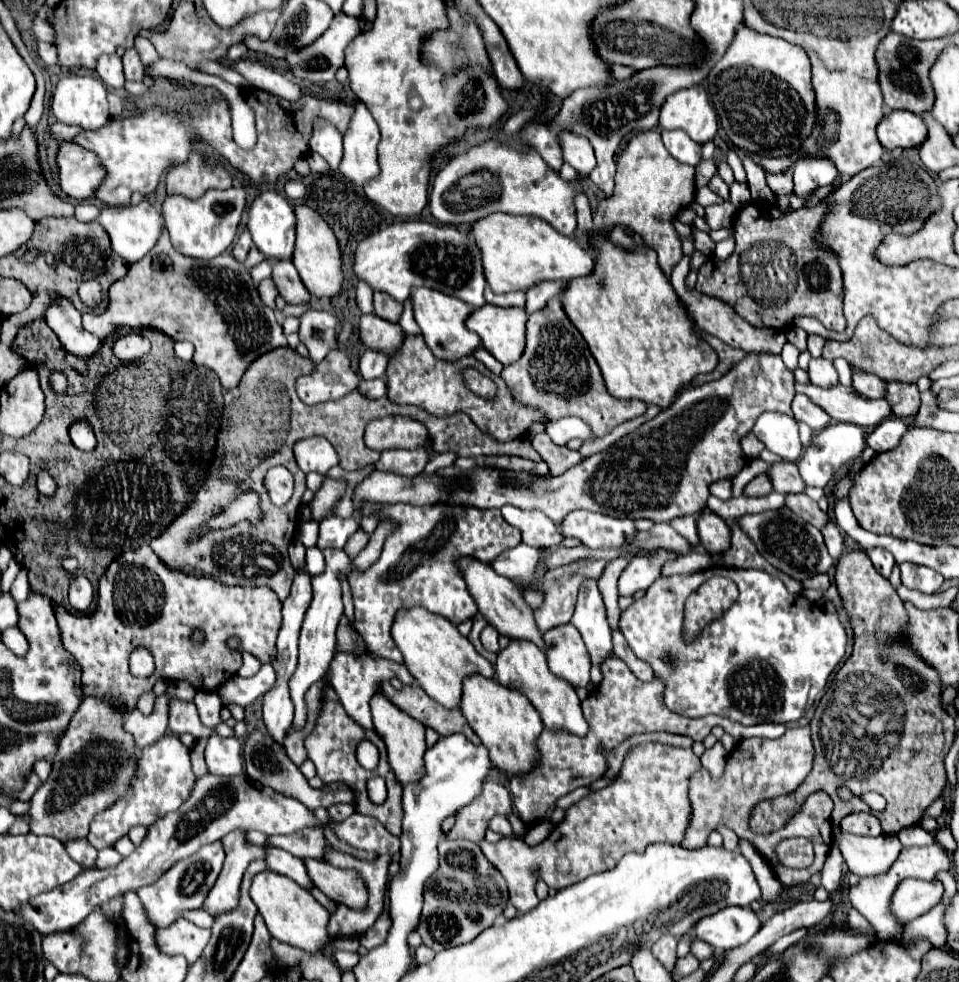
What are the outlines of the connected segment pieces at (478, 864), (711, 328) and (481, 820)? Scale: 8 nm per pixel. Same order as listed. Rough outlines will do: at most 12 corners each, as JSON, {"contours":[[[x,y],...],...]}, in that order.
{"contours":[[[439,844],[417,932],[453,948],[503,914],[507,884],[481,850]],[[691,256],[671,284],[707,334],[745,352],[781,352],[783,330],[755,328],[731,306],[685,288]],[[487,780],[457,812],[447,838],[485,838],[495,814],[511,812],[509,790]]]}

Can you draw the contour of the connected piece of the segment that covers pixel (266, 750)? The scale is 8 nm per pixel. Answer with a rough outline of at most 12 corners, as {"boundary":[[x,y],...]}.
{"boundary":[[261,726],[243,744],[251,780],[307,808],[353,804],[347,784],[315,790]]}

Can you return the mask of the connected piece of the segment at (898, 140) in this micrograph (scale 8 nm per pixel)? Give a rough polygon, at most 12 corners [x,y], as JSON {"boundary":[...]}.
{"boundary":[[895,110],[877,136],[887,150],[917,148],[927,138],[921,116]]}

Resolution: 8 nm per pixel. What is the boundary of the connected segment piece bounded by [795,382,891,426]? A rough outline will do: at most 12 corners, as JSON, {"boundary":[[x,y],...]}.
{"boundary":[[795,382],[795,392],[821,406],[835,422],[877,426],[889,404],[853,386],[821,388]]}

